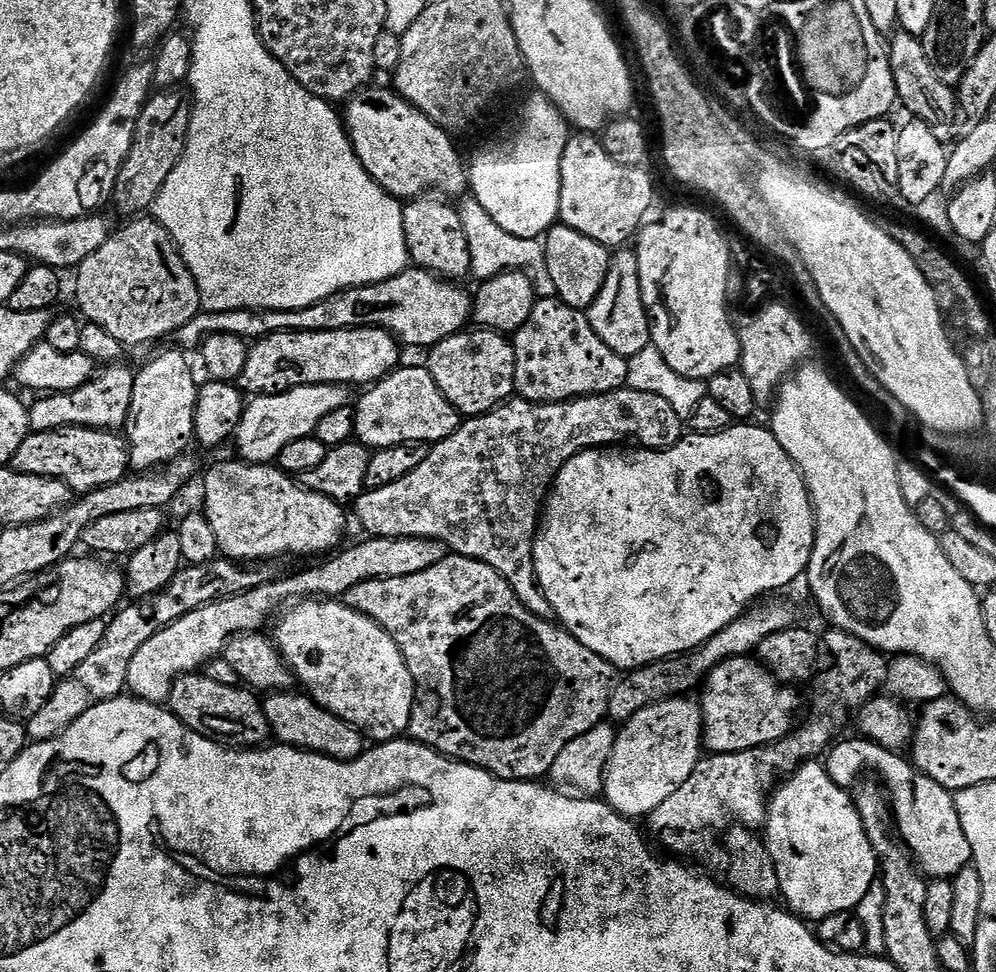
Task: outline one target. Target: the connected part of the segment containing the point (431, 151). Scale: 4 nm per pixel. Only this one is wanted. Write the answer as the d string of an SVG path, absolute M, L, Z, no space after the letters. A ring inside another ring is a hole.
M369 86L357 92L347 101L348 109L342 112L342 124L347 131L349 145L356 151L364 171L377 180L381 188L387 190L388 195L397 198L419 198L433 190L448 198L463 197L470 188L468 168L466 160L460 157L459 150L452 145L452 140L448 137L451 135L438 127L422 110L409 104L399 92L391 87L388 87L389 89L376 87Z

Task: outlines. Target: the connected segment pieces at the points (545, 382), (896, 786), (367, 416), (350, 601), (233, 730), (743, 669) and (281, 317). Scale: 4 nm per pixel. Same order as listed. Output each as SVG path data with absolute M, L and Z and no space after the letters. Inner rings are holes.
M559 298L537 299L530 318L514 334L515 395L542 404L595 396L625 387L628 360L614 354L590 326L587 311L571 308Z
M867 738L855 739L831 745L826 756L826 767L833 782L848 790L865 775L863 772L867 768L880 772L879 779L890 797L896 831L912 853L912 859L916 861L921 873L928 878L947 880L969 867L972 852L962 822L959 821L953 793L938 786L934 778L917 770L911 759L904 757L903 760L900 752L892 752Z
M397 367L395 372L376 381L368 392L354 404L356 410L355 439L369 450L389 448L399 444L427 444L445 440L460 428L462 417L438 390L427 367Z
M449 554L445 560L438 562L438 566L430 566L430 570L422 570L422 574L410 574L410 578L382 578L362 582L362 586L354 586L354 590L347 592L342 600L363 616L370 617L383 635L394 638L395 651L402 654L416 687L416 705L412 711L412 721L407 735L416 743L425 744L427 748L433 748L441 756L446 756L450 760L458 760L462 764L473 764L474 767L486 770L500 780L536 782L551 773L554 758L558 758L558 754L562 754L562 750L566 750L566 746L570 746L574 738L598 726L608 715L608 703L612 697L612 689L618 680L617 669L612 667L609 660L603 660L601 656L594 654L594 650L582 646L582 642L578 642L552 620L543 620L530 614L530 610L522 606L518 594L514 594L512 587L493 568L486 566L480 560Z
M189 674L173 682L166 704L190 730L233 750L256 750L273 739L261 697L244 686L222 686L207 674Z
M735 656L723 660L709 674L703 685L704 735L702 744L709 753L717 756L749 752L785 740L797 727L796 711L800 696L795 687L782 684L759 659L752 656Z
M415 266L405 267L397 276L377 284L352 286L309 308L291 310L202 310L178 333L179 347L199 349L206 338L214 334L234 334L255 342L272 332L337 332L343 328L385 328L401 345L431 350L446 338L457 336L472 320L472 296L459 283L441 278L435 272Z

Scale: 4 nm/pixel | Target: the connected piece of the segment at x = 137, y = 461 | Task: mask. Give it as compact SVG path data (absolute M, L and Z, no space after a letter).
M183 351L160 352L141 372L135 373L136 381L132 391L132 405L128 411L126 439L128 441L128 459L137 473L159 469L171 463L189 451L188 443L193 443L196 435L196 398L198 383Z

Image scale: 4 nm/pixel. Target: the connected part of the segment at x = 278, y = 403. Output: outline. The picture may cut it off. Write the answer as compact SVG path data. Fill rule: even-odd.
M307 384L276 396L255 397L245 407L234 437L234 444L240 447L239 459L250 464L272 464L290 442L313 435L326 414L345 407L349 403L348 392L343 384Z

